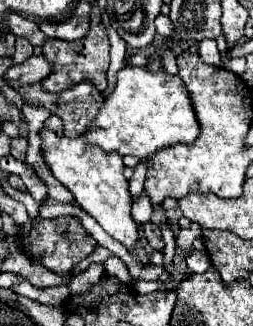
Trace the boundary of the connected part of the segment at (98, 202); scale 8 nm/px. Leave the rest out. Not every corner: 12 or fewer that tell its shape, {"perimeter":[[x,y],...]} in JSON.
{"perimeter":[[43,128],[41,152],[77,204],[125,248],[131,218],[123,160]]}

